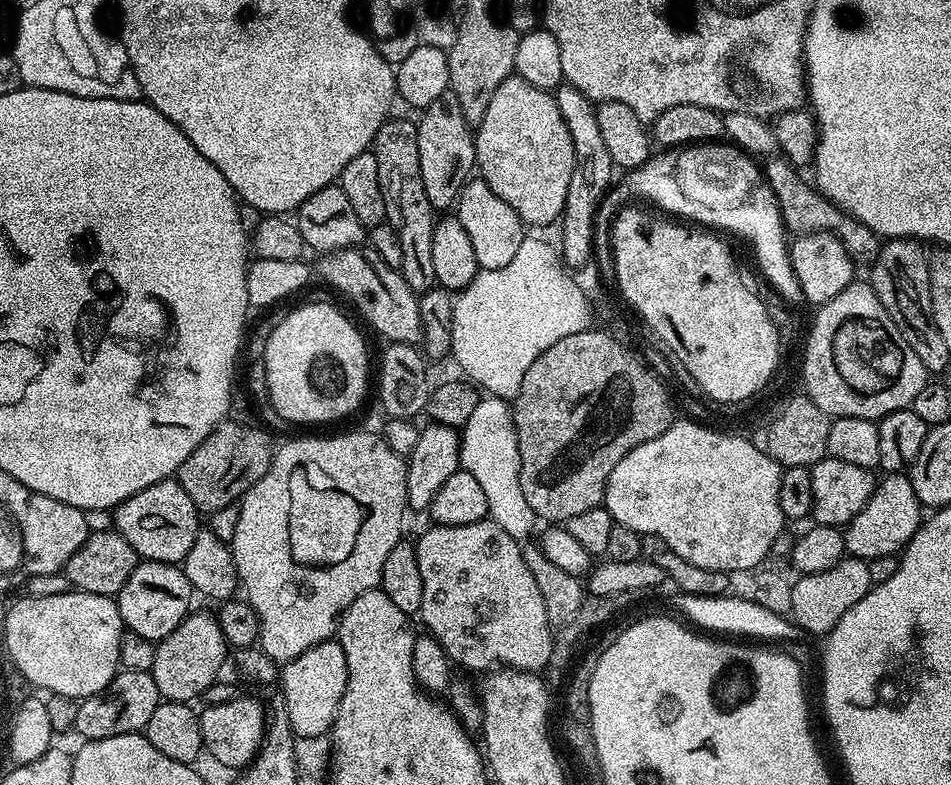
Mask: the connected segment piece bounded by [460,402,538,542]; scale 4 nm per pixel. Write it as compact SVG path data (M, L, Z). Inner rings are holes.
M481 402L478 406L474 406L474 414L470 414L470 422L466 422L463 431L460 432L460 467L463 471L474 474L478 486L482 486L482 491L486 493L490 519L498 526L502 526L502 530L506 530L506 534L510 534L510 538L514 538L518 542L527 541L531 537L528 535L531 534L532 527L538 524L538 517L534 514L534 510L530 510L530 505L526 503L526 497L522 494L518 438L516 437L516 427L512 421L512 409L507 403Z

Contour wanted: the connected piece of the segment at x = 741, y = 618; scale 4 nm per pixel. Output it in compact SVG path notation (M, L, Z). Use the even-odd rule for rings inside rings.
M679 593L674 600L675 608L683 619L688 618L691 625L697 629L711 632L714 634L723 634L726 636L735 636L738 634L740 638L760 638L762 642L772 642L768 640L786 640L788 642L796 642L805 639L807 633L793 623L789 617L772 612L771 609L764 608L760 603L750 600L734 597L729 594L722 596L706 596L706 595L686 595Z

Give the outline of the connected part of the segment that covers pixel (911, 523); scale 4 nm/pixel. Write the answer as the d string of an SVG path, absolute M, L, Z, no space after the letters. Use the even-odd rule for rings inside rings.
M904 472L887 473L877 483L874 494L870 494L870 502L866 502L866 506L862 506L862 510L854 514L854 518L843 529L845 553L867 561L897 555L920 528L920 512L922 506L918 502L918 494L914 494L910 478Z

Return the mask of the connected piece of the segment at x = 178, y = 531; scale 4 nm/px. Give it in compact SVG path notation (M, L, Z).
M169 478L146 490L138 490L114 509L115 531L120 533L130 546L134 546L137 557L179 565L190 554L194 538L202 531L202 514L190 502L190 494L182 490L179 480Z

